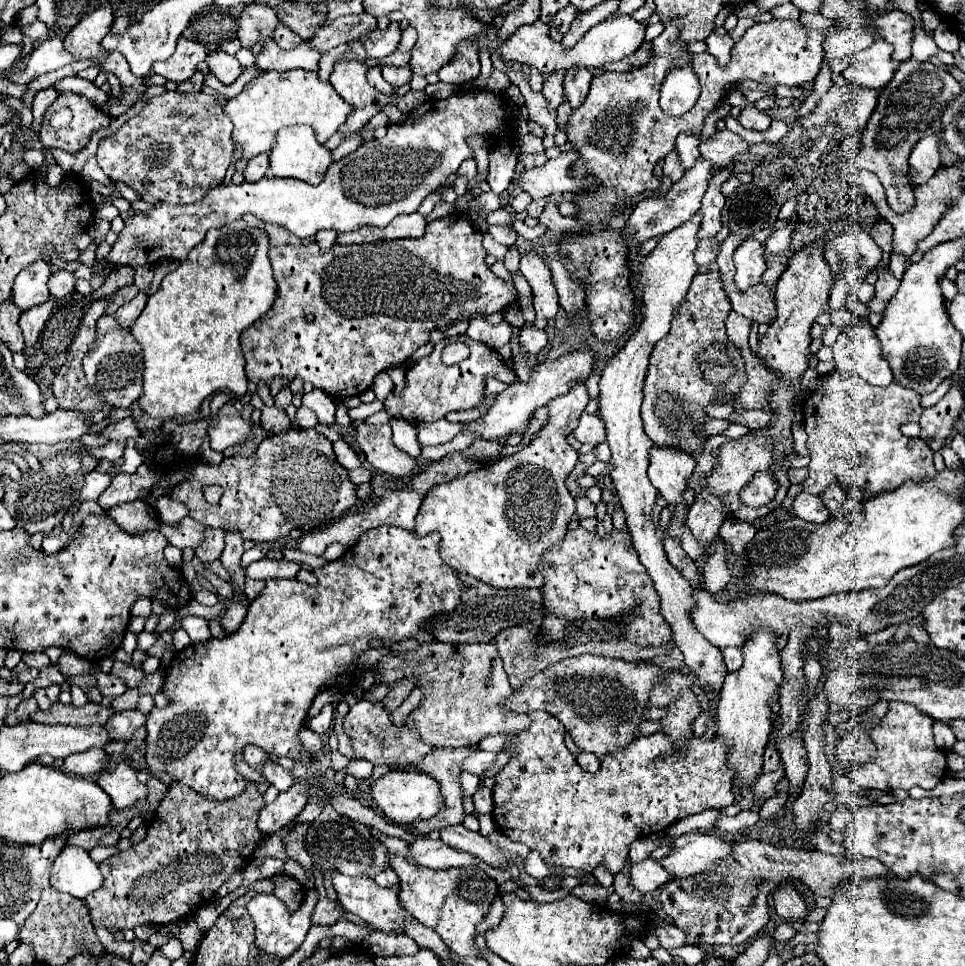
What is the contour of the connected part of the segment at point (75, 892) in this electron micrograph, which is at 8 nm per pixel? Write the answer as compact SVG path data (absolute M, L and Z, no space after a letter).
M66 846L54 860L50 884L70 896L86 898L102 886L104 878L90 854L78 846Z

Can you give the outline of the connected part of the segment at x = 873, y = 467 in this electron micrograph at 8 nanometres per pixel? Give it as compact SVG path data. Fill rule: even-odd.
M832 370L824 374L820 388L812 390L802 402L810 452L808 478L802 482L804 492L822 494L828 486L838 484L844 492L860 488L870 496L880 496L900 488L908 478L936 476L928 444L904 438L900 432L902 424L920 418L920 398L918 392L896 380L886 388L878 388L850 372Z

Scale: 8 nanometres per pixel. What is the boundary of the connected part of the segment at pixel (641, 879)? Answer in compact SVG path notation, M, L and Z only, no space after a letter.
M646 858L638 864L632 864L630 878L634 888L638 888L640 892L652 892L664 886L668 880L672 880L670 872L666 872L666 868L662 868L662 864L656 858Z

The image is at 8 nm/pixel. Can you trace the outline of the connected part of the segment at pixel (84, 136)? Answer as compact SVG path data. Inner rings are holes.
M64 92L48 106L44 114L40 142L44 144L46 150L58 148L58 150L76 154L90 142L90 136L94 132L108 130L108 128L110 128L110 116L104 114L102 108L98 108L86 96ZM60 108L68 108L72 112L72 122L64 128L54 128L50 126L50 120L52 120L52 114L58 112Z

